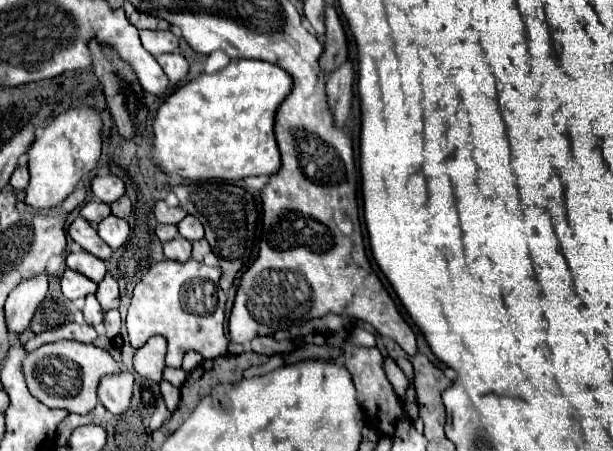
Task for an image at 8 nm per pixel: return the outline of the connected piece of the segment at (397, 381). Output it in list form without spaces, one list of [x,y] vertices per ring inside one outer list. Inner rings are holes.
[[[390,356],[384,358],[384,372],[386,372],[386,378],[390,380],[390,384],[394,386],[396,394],[402,398],[404,392],[406,392],[406,388],[408,388],[408,378],[406,378],[406,374],[396,366],[396,362],[394,362]]]

